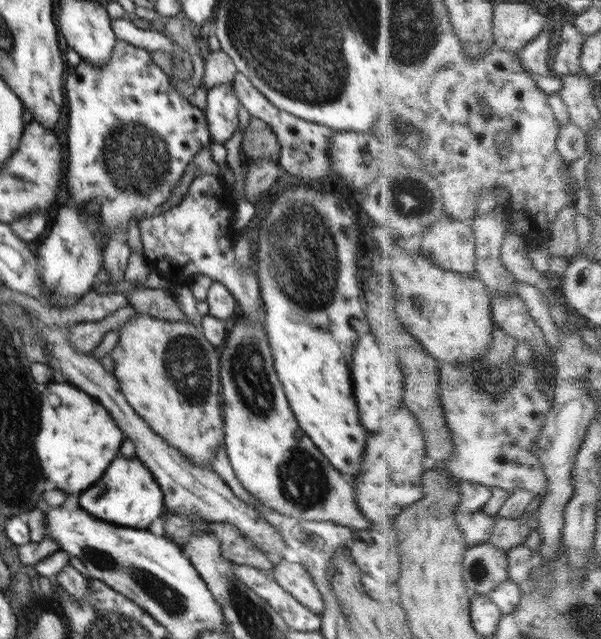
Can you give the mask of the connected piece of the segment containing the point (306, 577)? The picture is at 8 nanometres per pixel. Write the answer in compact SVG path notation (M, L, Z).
M280 559L275 563L275 581L312 612L322 616L324 601L310 574L301 563L290 563Z

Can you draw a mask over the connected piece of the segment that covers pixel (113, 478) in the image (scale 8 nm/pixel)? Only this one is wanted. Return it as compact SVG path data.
M118 454L112 466L84 494L80 494L79 504L96 518L142 530L168 512L163 499L162 489L147 466L136 456L128 458Z

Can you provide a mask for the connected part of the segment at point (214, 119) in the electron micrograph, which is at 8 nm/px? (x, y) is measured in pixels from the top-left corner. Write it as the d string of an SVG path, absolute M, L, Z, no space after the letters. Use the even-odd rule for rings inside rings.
M232 83L208 90L205 112L207 131L214 143L225 144L238 127L238 107L242 105Z

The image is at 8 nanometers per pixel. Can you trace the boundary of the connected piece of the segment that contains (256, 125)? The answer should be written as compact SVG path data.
M252 116L243 134L241 142L244 154L250 159L270 155L274 162L279 160L280 143L273 130L263 120Z

